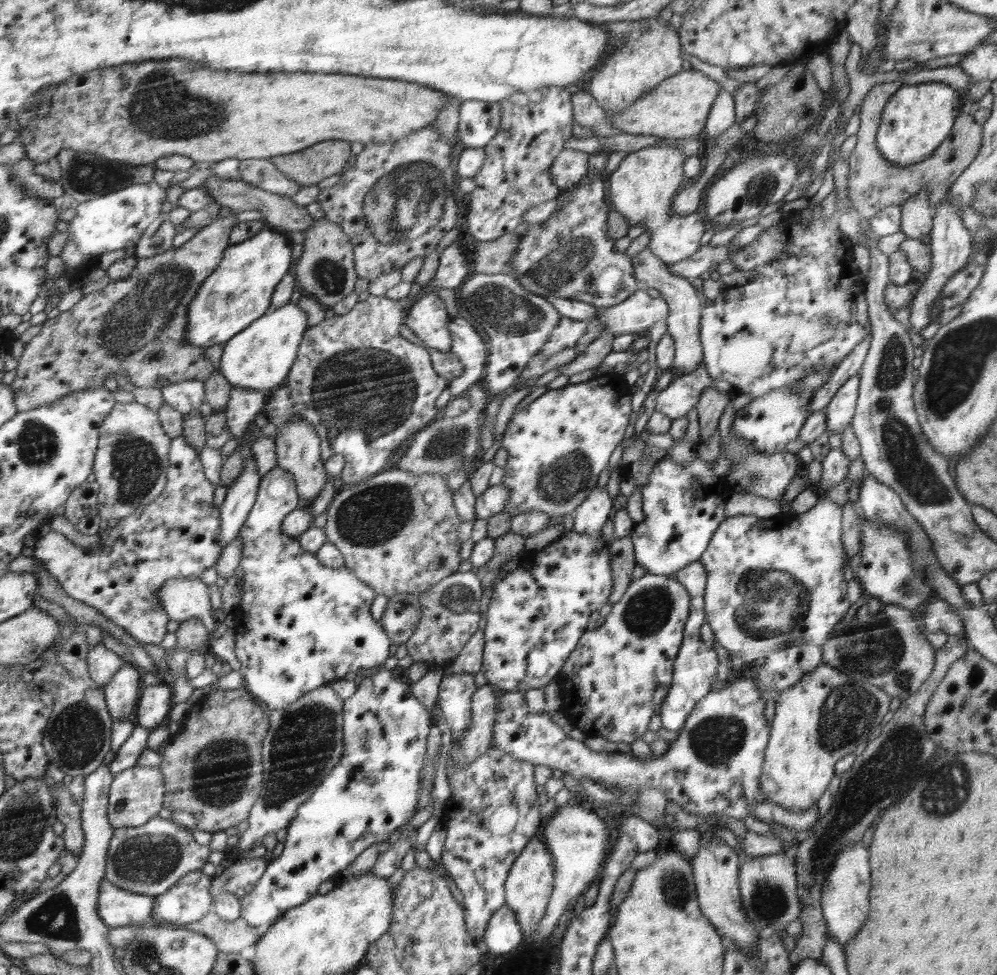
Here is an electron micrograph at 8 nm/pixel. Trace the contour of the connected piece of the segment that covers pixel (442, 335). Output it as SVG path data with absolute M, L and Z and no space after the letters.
M430 294L420 297L408 310L405 326L431 350L450 352L452 337L448 328L448 312L442 300L432 300Z

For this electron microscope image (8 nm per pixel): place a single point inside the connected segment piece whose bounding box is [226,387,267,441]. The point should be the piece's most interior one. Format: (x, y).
(245, 404)

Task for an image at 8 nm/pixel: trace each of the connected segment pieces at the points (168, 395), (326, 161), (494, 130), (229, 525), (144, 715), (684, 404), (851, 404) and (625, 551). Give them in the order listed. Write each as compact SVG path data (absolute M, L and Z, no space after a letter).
M188 379L163 388L163 393L166 402L187 415L198 410L204 404L204 400L207 400L207 384L204 380Z
M327 140L313 144L289 155L271 157L275 167L284 173L285 177L296 181L300 186L318 184L328 176L341 174L342 166L350 158L350 141Z
M467 100L459 110L457 127L460 142L467 148L484 147L496 136L502 124L502 103Z
M254 457L245 460L246 472L242 478L229 488L226 504L221 508L222 548L232 544L242 534L246 526L246 519L257 502L257 493L261 487L261 474L258 473Z
M162 680L159 685L145 686L136 709L137 723L155 729L164 720L169 722L170 712L174 707L172 698L174 689L169 680Z
M704 361L689 373L673 376L665 387L659 387L655 398L655 410L672 420L686 418L688 411L700 402L702 392L714 387Z
M859 372L851 376L826 405L826 428L829 433L840 433L850 426L860 394Z
M629 536L622 539L614 539L610 546L610 554L612 554L612 580L614 580L614 588L610 593L608 605L614 605L622 599L628 585L632 580L632 571L634 570L635 554L633 551L633 543Z

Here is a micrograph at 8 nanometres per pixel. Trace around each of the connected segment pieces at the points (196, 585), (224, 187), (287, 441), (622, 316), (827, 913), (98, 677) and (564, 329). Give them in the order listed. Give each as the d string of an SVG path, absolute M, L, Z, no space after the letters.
M190 577L169 580L158 593L162 606L168 612L171 620L180 623L194 617L202 619L213 635L218 623L214 619L210 585L200 577Z
M214 175L201 184L204 190L208 191L217 202L223 206L228 206L232 210L246 212L246 210L259 210L262 212L267 222L271 223L273 229L277 232L287 234L292 231L303 232L310 228L314 222L312 216L308 213L305 206L298 205L289 197L283 197L249 185L244 179L228 180Z
M292 419L285 424L285 427L277 430L275 455L277 467L292 474L297 484L297 493L300 494L302 500L306 500L307 506L310 506L328 480L321 458L321 437L317 435L316 429L304 419Z
M638 289L626 300L610 308L597 307L597 316L606 324L605 332L614 336L628 333L644 334L658 320L668 318L668 302L662 297L653 298L645 290Z
M860 842L847 844L835 859L825 882L824 894L821 896L828 936L836 937L838 942L841 942L843 950L868 918L868 890L870 890L868 850L860 846Z
M101 642L94 645L89 656L93 679L107 688L113 678L125 667L126 659L125 656L120 656L114 650L106 648Z
M561 317L561 322L553 330L549 342L541 349L538 355L550 356L565 348L575 348L578 340L586 334L586 323L582 320L572 320Z

